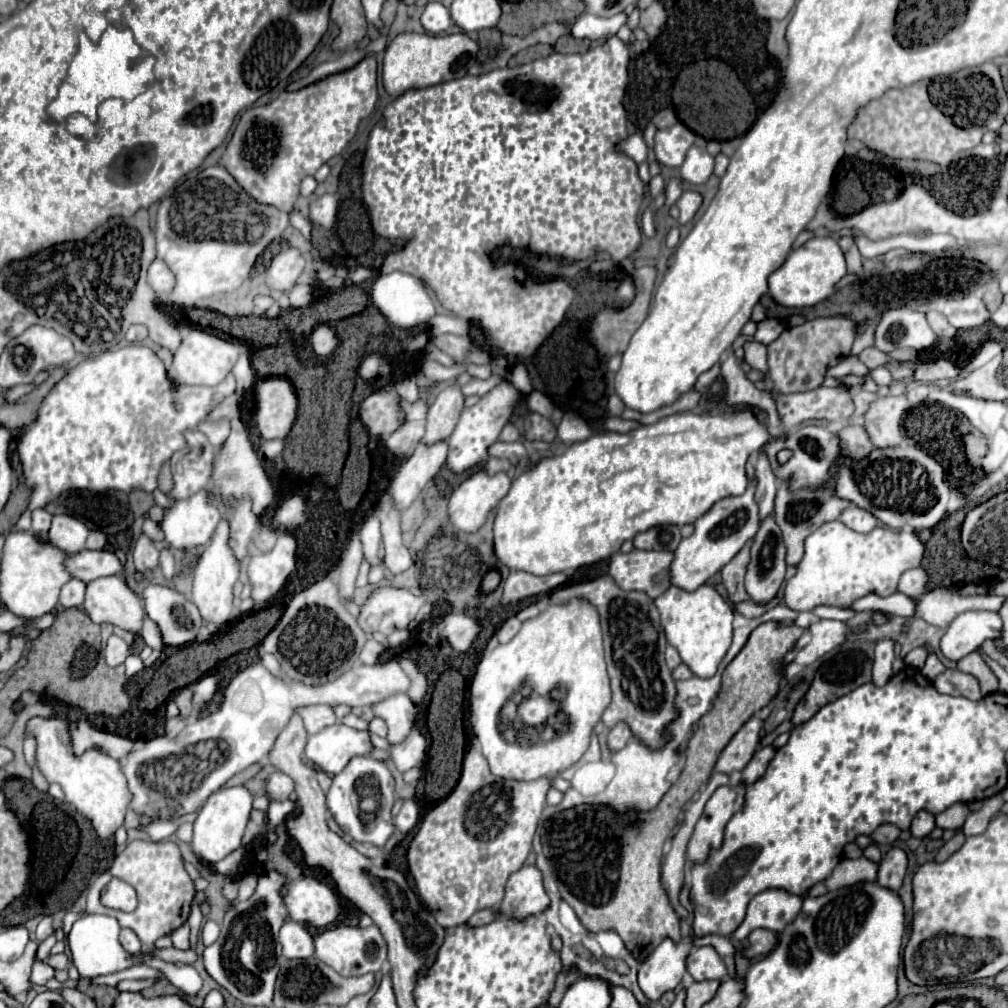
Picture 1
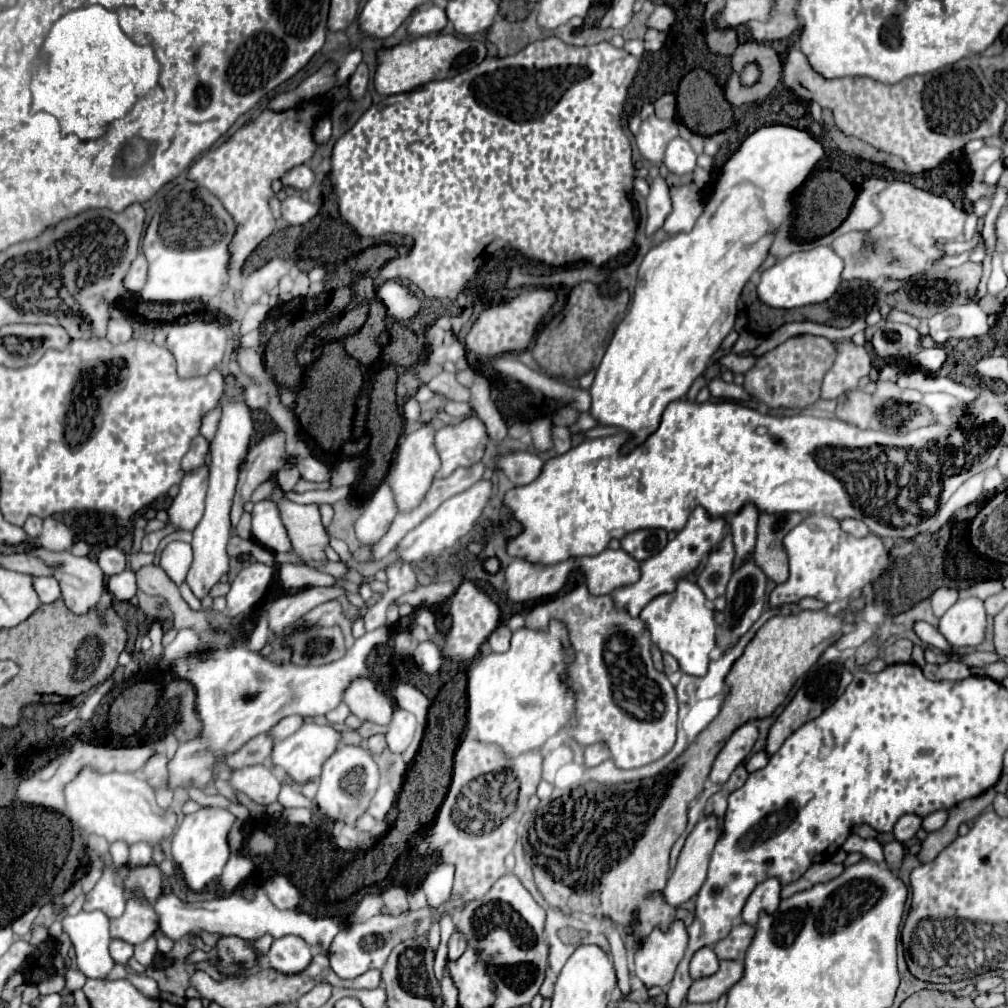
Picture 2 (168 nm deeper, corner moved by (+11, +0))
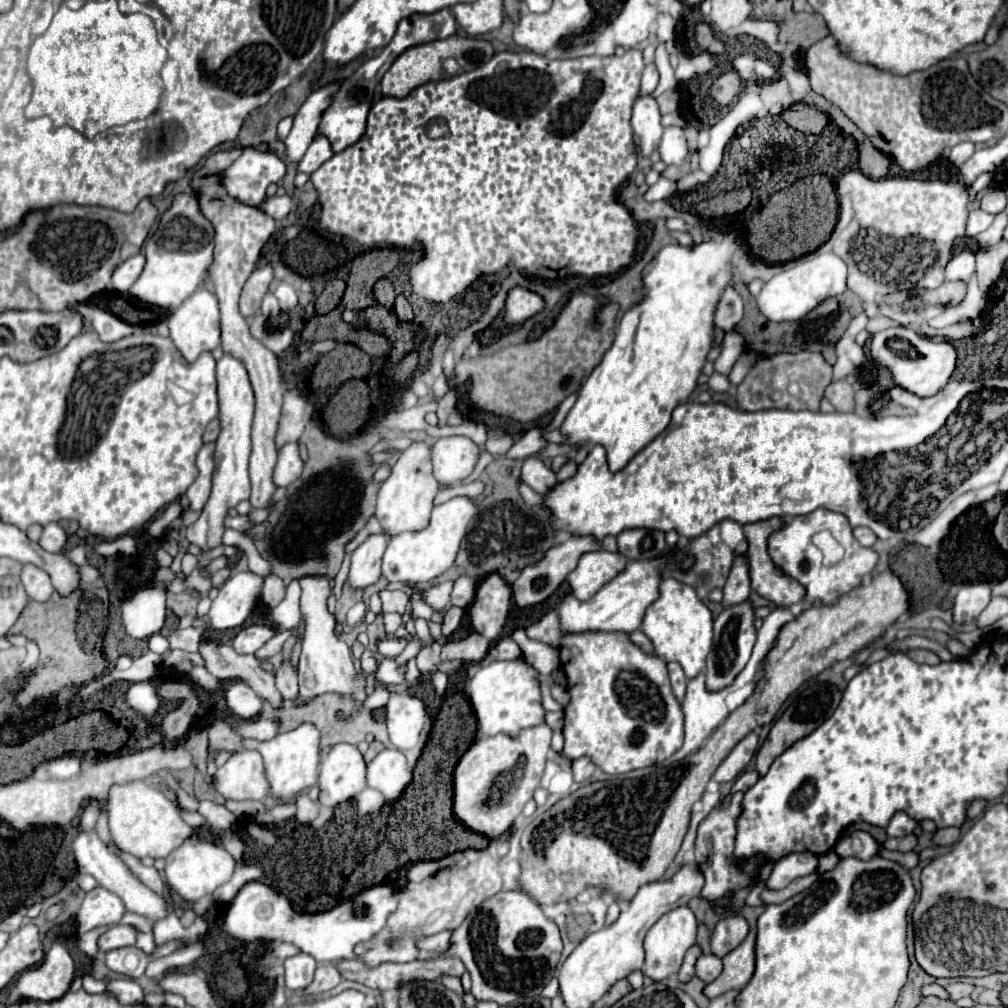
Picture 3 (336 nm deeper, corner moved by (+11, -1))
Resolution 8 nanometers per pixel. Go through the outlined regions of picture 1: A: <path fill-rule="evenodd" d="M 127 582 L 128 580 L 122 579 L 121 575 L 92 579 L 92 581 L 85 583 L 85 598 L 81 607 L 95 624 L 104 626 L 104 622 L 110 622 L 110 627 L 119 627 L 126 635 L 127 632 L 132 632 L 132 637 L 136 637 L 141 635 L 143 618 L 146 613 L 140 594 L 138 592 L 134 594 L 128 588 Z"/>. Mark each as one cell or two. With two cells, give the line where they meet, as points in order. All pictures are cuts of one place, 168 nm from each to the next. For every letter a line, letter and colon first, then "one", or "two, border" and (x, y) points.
A: one

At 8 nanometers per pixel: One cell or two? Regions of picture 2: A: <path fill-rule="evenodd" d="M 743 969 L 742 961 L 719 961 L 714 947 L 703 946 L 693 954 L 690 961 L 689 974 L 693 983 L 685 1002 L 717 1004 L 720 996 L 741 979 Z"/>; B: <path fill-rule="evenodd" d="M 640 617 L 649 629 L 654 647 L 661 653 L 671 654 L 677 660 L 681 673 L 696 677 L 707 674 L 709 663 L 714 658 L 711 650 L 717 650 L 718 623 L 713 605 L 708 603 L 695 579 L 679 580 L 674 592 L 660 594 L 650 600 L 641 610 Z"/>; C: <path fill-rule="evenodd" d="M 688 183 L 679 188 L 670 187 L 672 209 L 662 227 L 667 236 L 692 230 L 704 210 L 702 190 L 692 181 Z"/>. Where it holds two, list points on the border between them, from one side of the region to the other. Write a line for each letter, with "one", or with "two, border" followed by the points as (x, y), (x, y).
A: two, border (720, 961), (718, 969), (711, 975), (693, 980)
B: one
C: one

